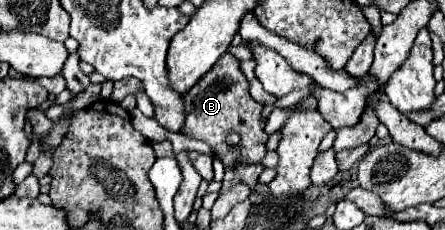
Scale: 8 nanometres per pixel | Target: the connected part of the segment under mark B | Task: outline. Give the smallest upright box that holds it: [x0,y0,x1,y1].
[180,52,268,192]

